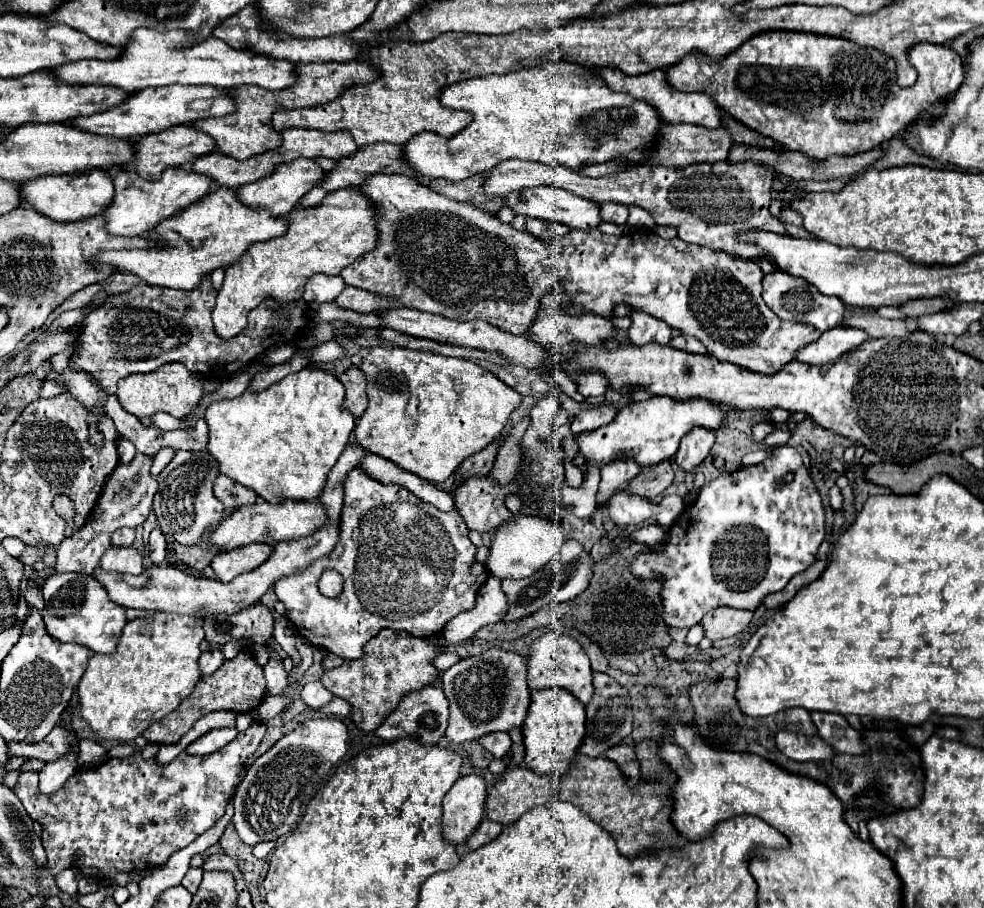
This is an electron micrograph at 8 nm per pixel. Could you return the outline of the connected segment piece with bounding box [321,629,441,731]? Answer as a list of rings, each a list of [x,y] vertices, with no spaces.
[[[383,629],[377,637],[365,643],[365,653],[361,659],[343,661],[341,667],[327,669],[321,675],[321,683],[335,697],[343,697],[351,705],[351,721],[361,731],[375,731],[381,721],[397,707],[403,695],[417,691],[421,687],[433,685],[437,681],[437,671],[431,659],[441,651],[441,647],[429,643],[427,639],[413,637],[407,631]]]

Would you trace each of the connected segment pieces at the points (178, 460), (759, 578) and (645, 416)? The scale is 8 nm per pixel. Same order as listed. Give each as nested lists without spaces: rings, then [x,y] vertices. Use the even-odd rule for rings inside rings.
[[[179,451],[157,475],[159,489],[153,497],[153,513],[157,517],[157,527],[169,541],[199,545],[203,533],[221,521],[223,505],[213,495],[213,481],[217,475],[217,463],[207,451]]]
[[[781,445],[771,449],[769,457],[759,465],[721,473],[717,479],[701,487],[695,503],[687,503],[677,523],[665,533],[661,551],[639,553],[633,559],[629,567],[633,577],[661,581],[663,621],[667,627],[693,627],[715,607],[755,611],[767,595],[785,589],[793,575],[815,563],[817,549],[825,537],[825,511],[821,495],[809,479],[803,463],[797,459],[801,459],[801,455],[795,447]],[[787,473],[793,473],[793,481],[781,485],[781,479]]]
[[[655,395],[647,401],[631,403],[629,407],[621,409],[609,425],[577,437],[577,443],[585,463],[595,463],[597,467],[603,467],[613,459],[617,459],[619,455],[627,455],[635,459],[639,467],[649,467],[653,463],[661,463],[663,459],[671,459],[679,449],[681,437],[685,437],[691,429],[703,427],[709,431],[717,431],[725,423],[727,423],[725,409],[713,403],[711,399],[675,401],[671,397]]]

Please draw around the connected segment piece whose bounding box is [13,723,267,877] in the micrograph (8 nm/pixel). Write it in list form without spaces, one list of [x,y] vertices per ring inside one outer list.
[[[253,723],[247,731],[241,731],[233,743],[225,745],[221,751],[205,757],[193,757],[181,751],[171,763],[159,765],[155,759],[143,759],[139,751],[125,759],[107,759],[105,763],[89,769],[77,769],[65,787],[57,795],[41,795],[37,787],[37,771],[21,771],[13,791],[23,803],[25,811],[33,821],[41,823],[41,843],[47,853],[45,869],[49,875],[57,875],[63,869],[79,867],[99,871],[103,877],[111,877],[115,871],[143,871],[167,863],[173,851],[187,847],[201,831],[213,827],[225,813],[227,801],[233,797],[233,789],[239,781],[239,771],[247,759],[259,747],[265,735],[265,723]]]

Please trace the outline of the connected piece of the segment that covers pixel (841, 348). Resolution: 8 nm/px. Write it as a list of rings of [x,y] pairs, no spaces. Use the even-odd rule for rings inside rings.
[[[835,327],[831,331],[821,333],[821,337],[811,343],[809,347],[803,347],[797,353],[797,359],[809,365],[821,365],[835,361],[847,351],[857,349],[863,341],[867,341],[869,335],[863,329],[853,329],[853,327]]]

